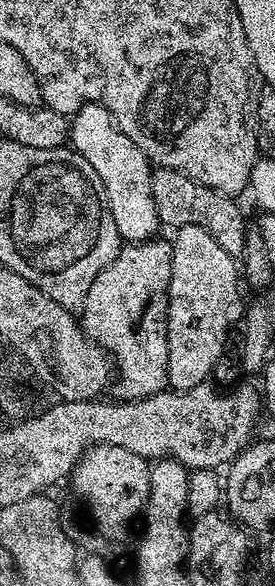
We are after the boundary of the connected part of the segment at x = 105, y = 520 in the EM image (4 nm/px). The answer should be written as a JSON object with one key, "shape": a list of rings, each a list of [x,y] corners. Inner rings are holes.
{"shape":[[[92,445],[76,462],[69,474],[75,493],[87,504],[95,529],[107,541],[119,541],[127,533],[131,520],[147,508],[149,495],[148,458],[120,445]]]}

